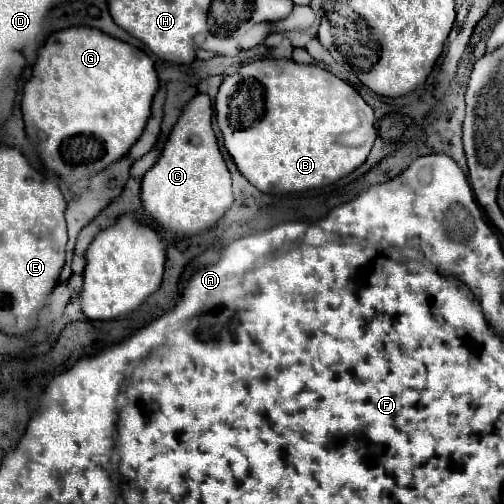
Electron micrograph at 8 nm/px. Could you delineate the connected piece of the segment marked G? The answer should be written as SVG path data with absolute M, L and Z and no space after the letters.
M68 28L52 34L38 52L32 80L24 86L22 114L26 136L34 140L42 162L62 178L74 196L84 194L88 178L128 154L140 138L150 116L150 104L158 90L158 76L150 56L126 42L92 28Z

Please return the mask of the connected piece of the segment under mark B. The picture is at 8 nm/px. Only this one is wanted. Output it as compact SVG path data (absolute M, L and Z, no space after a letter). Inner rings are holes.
M256 60L242 66L238 74L224 78L214 106L224 146L238 172L264 194L280 196L330 186L362 166L376 140L374 112L350 84L318 66L304 66L292 60ZM240 100L256 100L256 104L264 108L248 128L236 128L236 124L232 124L232 104L240 104Z

